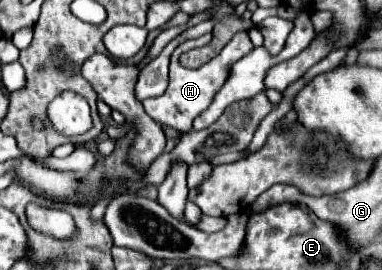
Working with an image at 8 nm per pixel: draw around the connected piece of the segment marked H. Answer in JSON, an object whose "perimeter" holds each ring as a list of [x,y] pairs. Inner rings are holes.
{"perimeter":[[[238,32],[238,34],[220,50],[218,56],[214,56],[210,62],[206,62],[204,66],[200,66],[198,70],[186,70],[186,68],[178,62],[178,58],[180,58],[180,48],[176,48],[174,54],[172,54],[172,58],[170,58],[170,84],[168,84],[168,88],[166,88],[166,92],[164,92],[162,96],[158,96],[158,98],[148,98],[148,100],[142,102],[146,114],[148,114],[152,120],[156,120],[158,124],[168,126],[168,128],[174,128],[174,130],[178,130],[178,132],[182,132],[182,134],[188,132],[188,130],[192,130],[192,120],[194,120],[194,116],[198,116],[200,112],[204,112],[204,110],[210,106],[214,94],[216,94],[216,92],[222,88],[222,84],[226,82],[232,64],[234,64],[236,60],[240,60],[242,56],[246,56],[246,52],[250,52],[250,48],[254,48],[254,46],[252,46],[248,34],[246,34],[246,32]]]}

